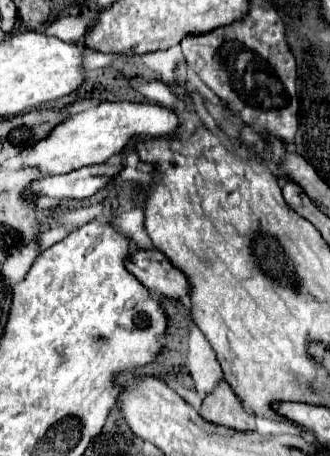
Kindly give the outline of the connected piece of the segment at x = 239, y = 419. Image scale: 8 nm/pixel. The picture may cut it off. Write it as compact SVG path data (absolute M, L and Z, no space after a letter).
M221 382L205 398L199 414L209 424L217 424L217 426L225 426L225 428L229 426L231 430L237 430L237 432L255 430L253 416L243 408L241 400L235 398L235 392L225 382Z

